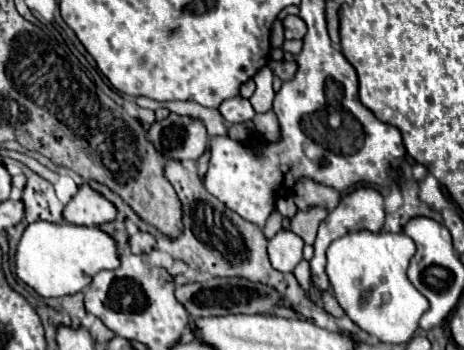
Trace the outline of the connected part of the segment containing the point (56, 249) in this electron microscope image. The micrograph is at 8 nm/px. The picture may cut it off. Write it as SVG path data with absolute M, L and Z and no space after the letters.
M34 221L16 247L16 275L40 297L66 297L84 291L90 279L102 269L118 267L116 243L98 227Z

